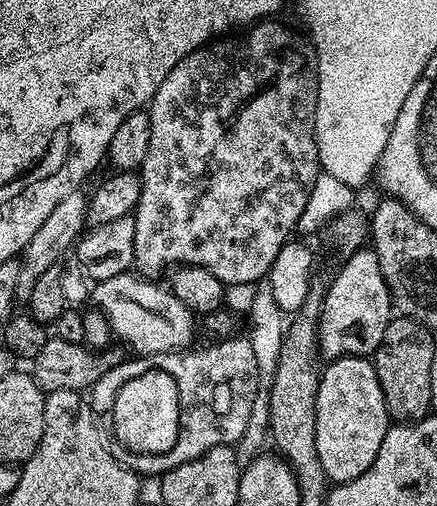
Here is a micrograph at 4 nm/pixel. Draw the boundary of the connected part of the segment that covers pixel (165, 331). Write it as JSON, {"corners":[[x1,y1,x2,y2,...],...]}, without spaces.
{"corners":[[136,272,119,274,105,282,95,283,91,300,105,314,111,333,121,338,133,355,170,354,187,350,198,336,197,315,167,285,145,278]]}

